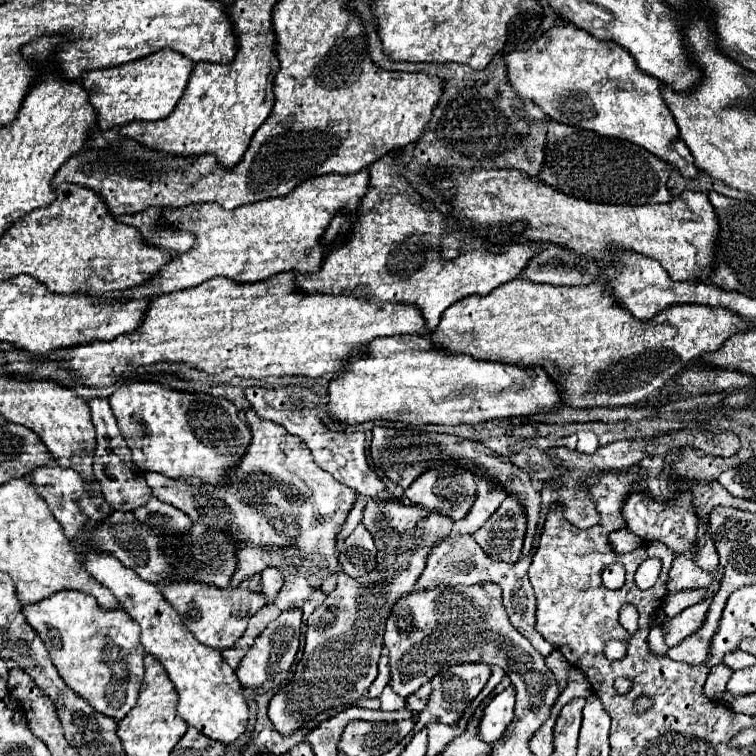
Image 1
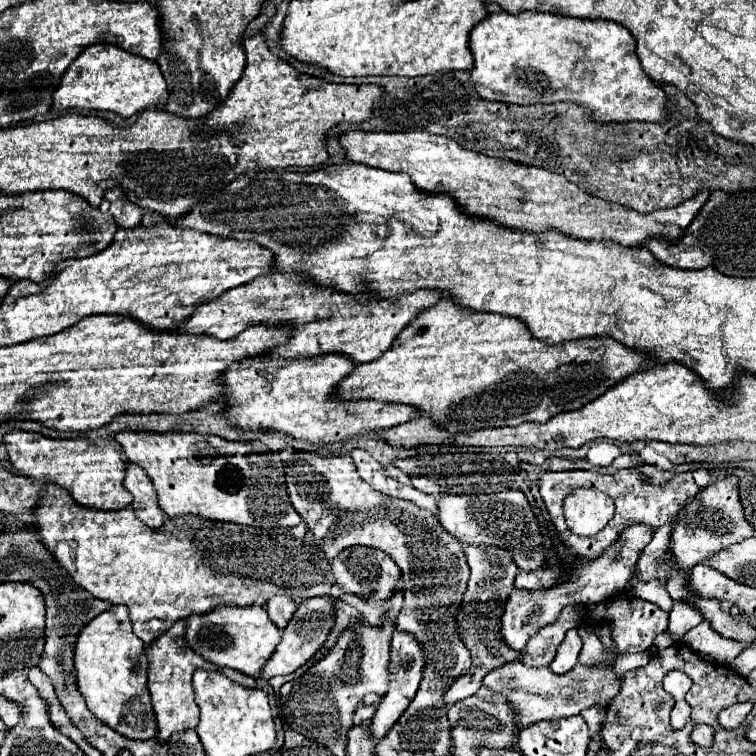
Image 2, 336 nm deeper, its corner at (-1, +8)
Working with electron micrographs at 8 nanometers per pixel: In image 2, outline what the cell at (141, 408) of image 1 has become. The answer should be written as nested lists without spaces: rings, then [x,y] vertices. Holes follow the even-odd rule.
[[[133,429],[119,431],[115,439],[123,447],[127,459],[139,463],[145,469],[145,473],[155,485],[159,505],[169,517],[193,513],[205,519],[233,521],[265,529],[295,527],[301,523],[301,517],[291,507],[287,495],[283,461],[279,453],[267,451],[267,447],[261,441],[227,441],[219,435],[207,435],[207,433],[179,433],[179,431],[157,433],[157,431],[133,431]]]

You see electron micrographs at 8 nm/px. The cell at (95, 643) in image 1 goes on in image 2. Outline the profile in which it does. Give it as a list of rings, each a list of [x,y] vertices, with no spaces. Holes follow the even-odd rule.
[[[113,605],[79,631],[75,637],[73,663],[77,689],[95,717],[129,739],[145,741],[157,735],[155,715],[147,691],[149,659],[145,655],[145,643],[131,631],[127,606]]]

